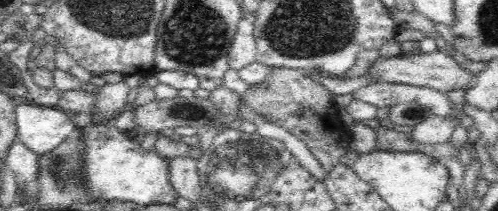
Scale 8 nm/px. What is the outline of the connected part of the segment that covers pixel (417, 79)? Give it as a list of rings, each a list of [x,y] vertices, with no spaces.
[[[445,50],[432,53],[410,53],[396,55],[392,57],[379,57],[371,65],[365,76],[371,83],[385,82],[389,84],[409,84],[411,86],[422,86],[423,88],[432,88],[437,92],[449,92],[453,88],[467,89],[472,83],[475,83],[476,76],[467,73],[456,61],[454,57],[448,56]]]

